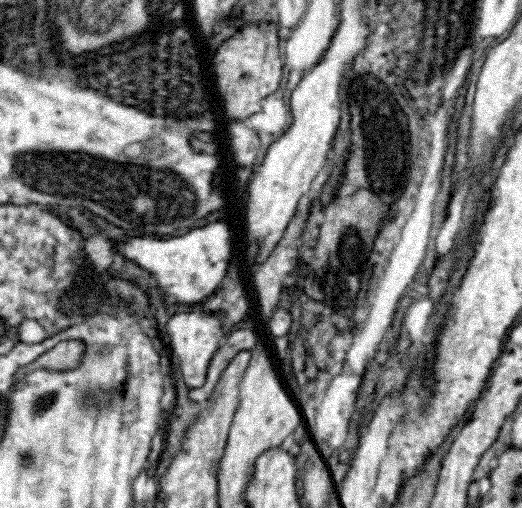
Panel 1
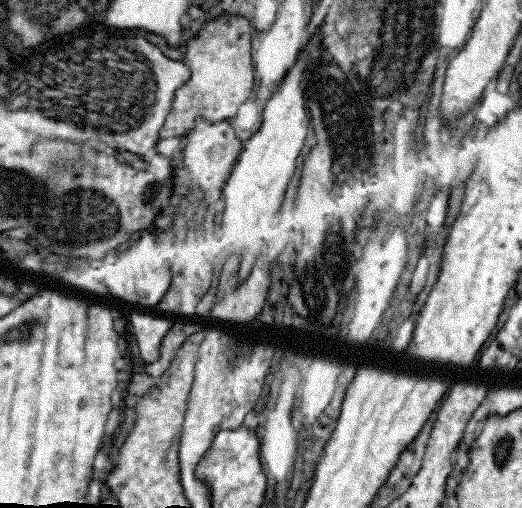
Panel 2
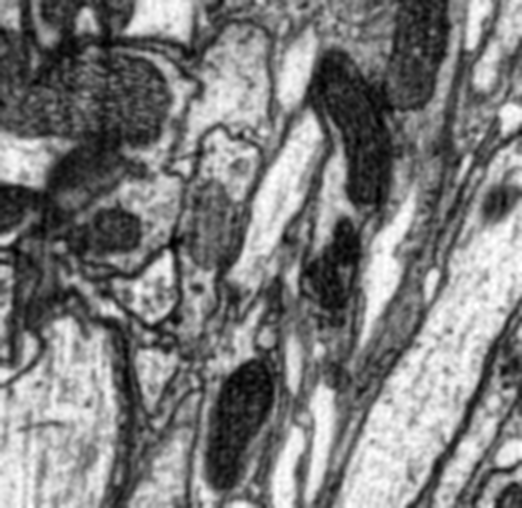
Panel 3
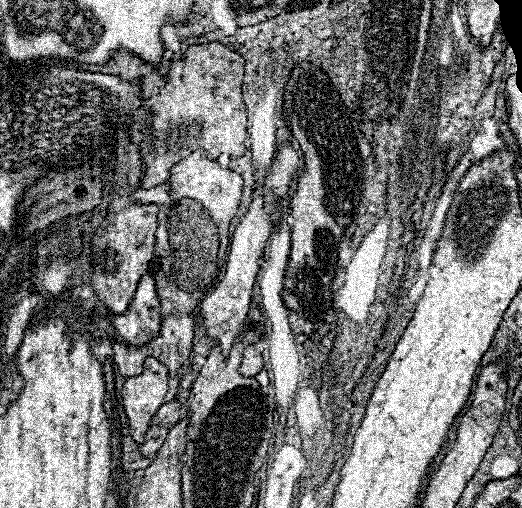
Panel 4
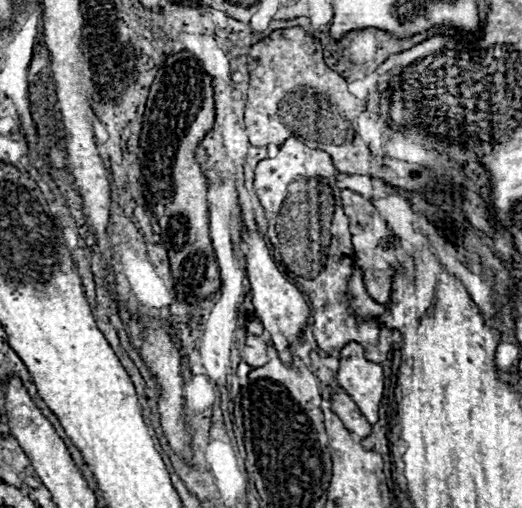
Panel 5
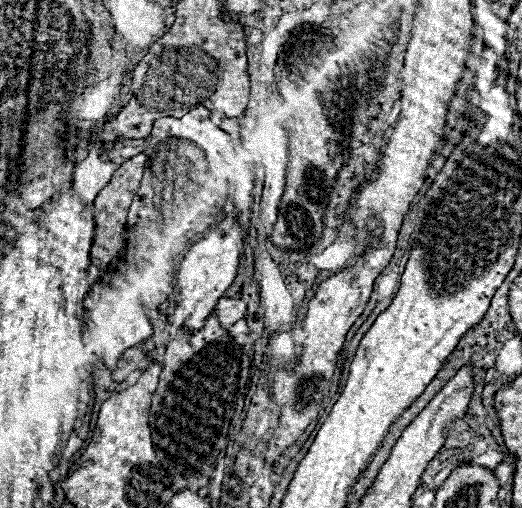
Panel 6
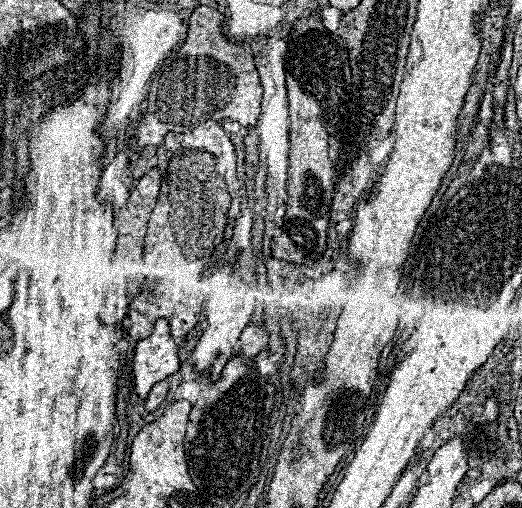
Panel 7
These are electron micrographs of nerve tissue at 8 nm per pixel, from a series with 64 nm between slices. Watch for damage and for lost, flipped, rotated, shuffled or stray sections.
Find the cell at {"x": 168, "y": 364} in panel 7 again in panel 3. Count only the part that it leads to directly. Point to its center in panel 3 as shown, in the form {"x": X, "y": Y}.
{"x": 155, "y": 367}

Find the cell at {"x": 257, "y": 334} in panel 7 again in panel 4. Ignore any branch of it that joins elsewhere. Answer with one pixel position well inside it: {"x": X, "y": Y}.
{"x": 253, "y": 358}

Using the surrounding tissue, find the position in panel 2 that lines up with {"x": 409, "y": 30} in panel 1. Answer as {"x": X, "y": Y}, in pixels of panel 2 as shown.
{"x": 373, "y": 37}

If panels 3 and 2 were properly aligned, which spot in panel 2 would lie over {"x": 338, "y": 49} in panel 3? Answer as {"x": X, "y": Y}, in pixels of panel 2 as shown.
{"x": 321, "y": 36}

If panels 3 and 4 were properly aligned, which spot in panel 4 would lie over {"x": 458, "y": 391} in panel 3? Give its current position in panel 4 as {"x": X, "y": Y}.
{"x": 449, "y": 404}

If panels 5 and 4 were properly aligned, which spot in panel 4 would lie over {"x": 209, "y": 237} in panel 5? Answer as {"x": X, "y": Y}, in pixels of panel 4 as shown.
{"x": 287, "y": 244}

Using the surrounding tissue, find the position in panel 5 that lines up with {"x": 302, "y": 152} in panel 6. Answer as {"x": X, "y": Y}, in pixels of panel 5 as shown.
{"x": 199, "y": 190}

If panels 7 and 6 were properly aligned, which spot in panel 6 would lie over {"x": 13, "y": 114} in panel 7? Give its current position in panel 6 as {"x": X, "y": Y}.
{"x": 0, "y": 90}

